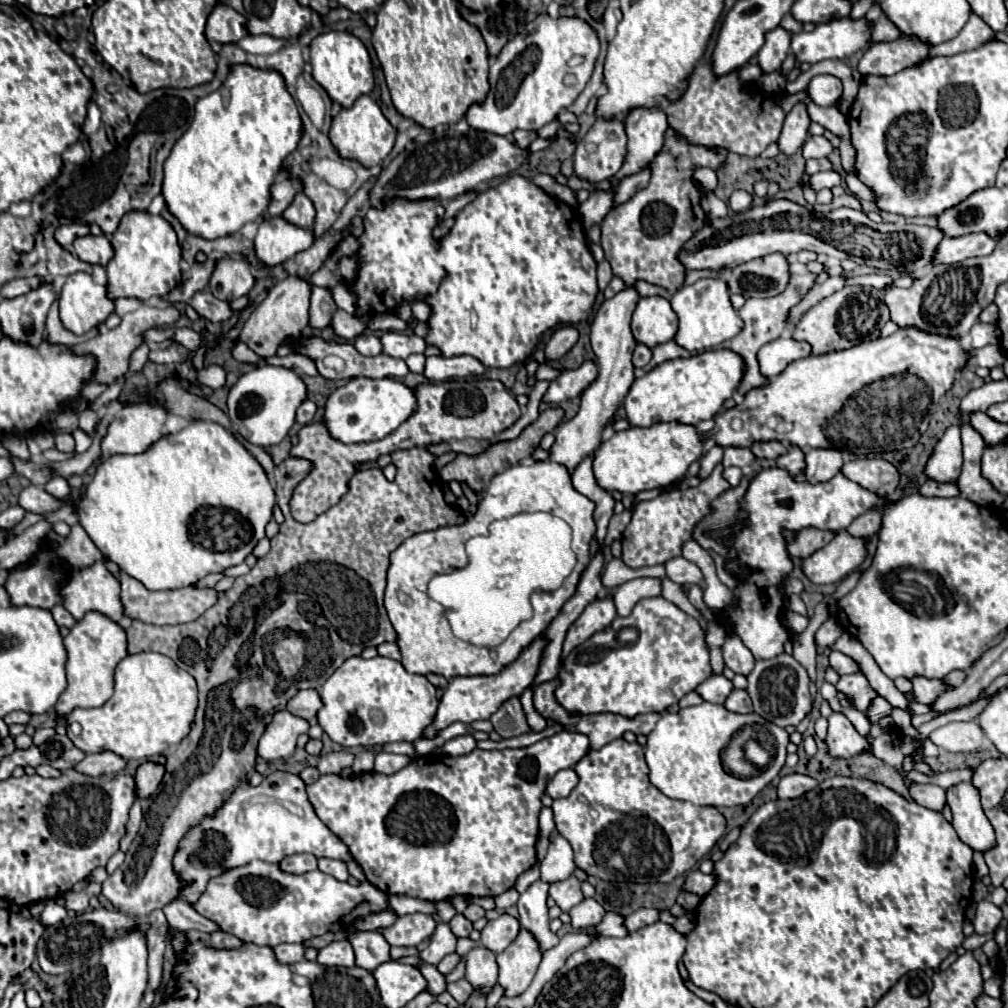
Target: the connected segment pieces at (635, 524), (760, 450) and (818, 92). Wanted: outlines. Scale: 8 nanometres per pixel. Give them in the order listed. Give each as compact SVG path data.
M717 465L713 473L703 479L697 487L685 491L663 493L651 501L639 501L633 509L631 523L623 531L623 563L631 569L661 565L673 557L681 555L681 545L691 539L691 531L695 523L709 513L709 503L725 493L731 485L721 475L723 465Z
M757 441L751 445L751 451L755 457L763 457L763 459L777 459L779 455L783 455L787 449L783 447L783 443L779 441Z
M817 75L811 79L807 93L811 97L813 103L821 105L821 107L829 107L829 105L837 105L841 99L841 81L833 75Z

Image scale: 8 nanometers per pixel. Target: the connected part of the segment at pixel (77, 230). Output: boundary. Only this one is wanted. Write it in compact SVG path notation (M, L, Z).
M73 223L73 225L63 225L55 231L55 241L69 249L71 243L77 239L77 237L83 237L83 235L89 235L89 227L87 225L79 225L79 223Z

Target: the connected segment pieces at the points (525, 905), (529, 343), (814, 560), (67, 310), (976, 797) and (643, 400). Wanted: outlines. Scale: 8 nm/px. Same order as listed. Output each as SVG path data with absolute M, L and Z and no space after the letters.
M535 881L517 901L521 927L529 929L541 945L541 951L547 951L559 943L559 937L549 931L549 915L547 915L547 897L549 883Z
M511 175L507 179L503 179L497 187L491 187L487 189L485 193L479 193L469 205L465 205L457 215L455 215L455 225L451 227L451 231L439 241L439 257L441 257L441 265L445 269L445 279L441 281L437 293L425 297L425 303L431 307L431 317L427 321L429 325L429 331L425 335L425 341L427 345L433 345L437 347L445 357L453 357L453 355L471 355L475 357L477 361L481 361L487 369L505 369L505 367L511 367L515 363L521 363L523 359L527 359L535 347L541 343L543 335L549 331L549 329L555 329L559 325L575 325L575 323L581 323L585 319L591 317L593 313L593 305L595 305L595 297L599 293L599 287L597 287L597 275L595 275L595 259L587 247L587 241L585 241L585 229L583 229L583 223L581 223L581 215L569 207L567 203L551 197L549 193L545 193L541 187L537 187L533 181L525 179L523 175Z
M839 531L833 541L829 541L823 549L815 551L811 557L803 561L803 573L813 583L835 583L839 579L845 579L849 573L853 573L865 559L867 559L867 537L853 537L847 531Z
M75 273L65 279L59 295L59 315L63 325L75 335L105 323L115 311L115 301L107 295L107 287L93 281L89 273Z
M971 781L949 787L947 805L953 811L953 827L963 843L981 853L995 845L993 827L981 809L981 795Z
M711 349L689 359L665 361L647 375L635 379L623 401L623 409L629 423L635 427L651 427L659 421L699 425L719 413L723 403L737 391L743 375L745 361L741 361L741 357L737 357L731 349Z

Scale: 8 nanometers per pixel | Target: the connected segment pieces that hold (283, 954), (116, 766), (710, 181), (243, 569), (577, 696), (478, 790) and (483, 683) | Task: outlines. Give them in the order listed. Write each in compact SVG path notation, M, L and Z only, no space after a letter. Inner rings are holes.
M277 945L275 957L279 963L299 963L305 961L305 947L303 945Z
M101 751L101 753L95 753L95 755L87 755L75 769L79 773L89 775L89 777L111 775L111 773L119 773L119 771L125 769L125 759L117 757L117 753Z
M697 167L697 169L693 171L693 179L699 183L699 187L701 187L703 193L713 191L715 185L717 185L717 175L715 175L715 171L709 169L709 167Z
M249 555L241 565L233 567L233 569L227 569L223 575L225 575L225 577L239 577L239 575L243 575L243 573L249 573L249 569L255 565L255 561L257 561L257 557L255 557L255 555Z
M665 597L641 599L629 617L617 617L607 629L595 633L583 645L575 647L559 669L559 687L555 689L557 703L571 715L595 715L595 713L617 713L633 719L643 713L663 713L669 705L691 693L701 681L711 675L709 649L705 645L705 633L701 625ZM663 619L671 621L673 629L663 625Z
M561 731L523 749L475 749L463 757L423 755L393 775L363 773L353 779L321 775L307 787L307 795L317 817L349 847L367 881L383 893L429 901L453 895L497 897L511 889L517 877L537 863L537 819L543 807L541 795L545 791L545 781L561 769L573 767L589 751L589 737Z
M535 639L529 647L525 647L525 649L521 651L521 655L519 655L513 663L509 663L509 665L507 665L503 671L499 671L497 675L453 677L451 683L447 685L447 689L445 689L441 701L439 701L439 707L437 707L437 713L435 713L431 725L425 727L423 737L425 737L425 739L433 739L441 729L449 727L449 725L455 723L455 721L473 723L473 721L489 719L489 717L501 707L501 703L505 703L509 697L515 697L515 695L519 697L519 695L523 693L523 689L533 683L533 677L535 677L535 673L537 673L543 647L545 647L545 641L543 641L543 639Z

